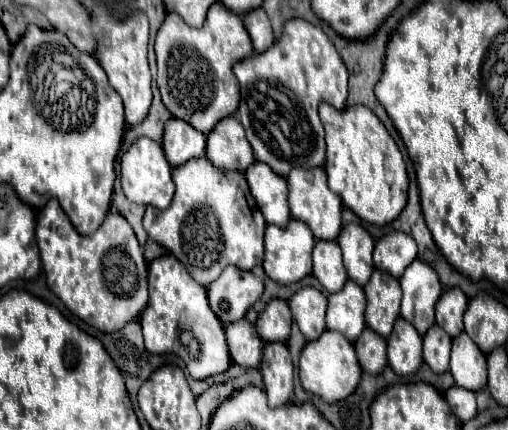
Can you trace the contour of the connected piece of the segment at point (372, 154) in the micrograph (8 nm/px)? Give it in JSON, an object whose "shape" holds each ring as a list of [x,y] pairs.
{"shape":[[[321,104],[319,116],[325,126],[325,170],[329,176],[329,188],[341,196],[349,210],[369,224],[385,226],[395,220],[407,206],[409,176],[403,156],[381,120],[377,120],[377,116],[365,106],[347,106],[341,112],[333,112],[329,104]]]}

